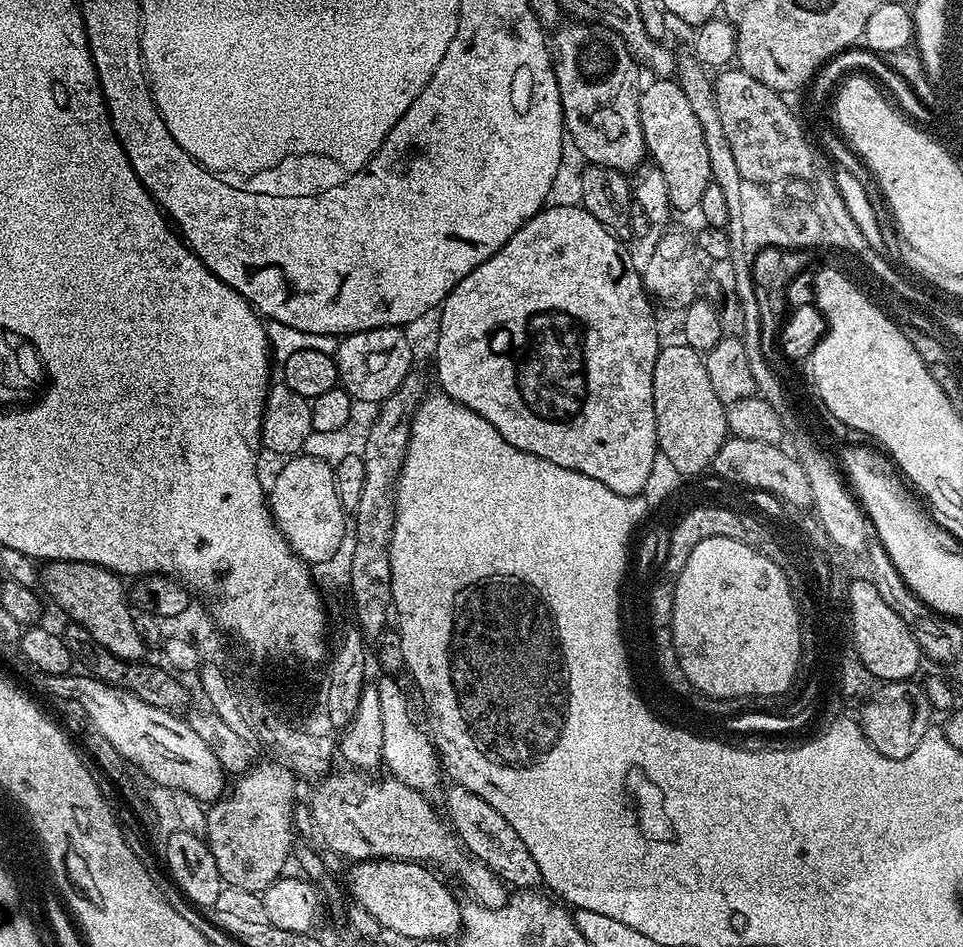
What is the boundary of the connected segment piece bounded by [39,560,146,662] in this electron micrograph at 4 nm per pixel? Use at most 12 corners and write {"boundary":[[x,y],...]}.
{"boundary":[[49,560],[42,592],[110,654],[145,659],[124,591],[97,564]]}

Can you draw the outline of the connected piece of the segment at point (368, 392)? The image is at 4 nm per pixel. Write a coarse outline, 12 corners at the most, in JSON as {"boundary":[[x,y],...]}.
{"boundary":[[404,328],[352,332],[339,387],[379,406],[413,371]]}

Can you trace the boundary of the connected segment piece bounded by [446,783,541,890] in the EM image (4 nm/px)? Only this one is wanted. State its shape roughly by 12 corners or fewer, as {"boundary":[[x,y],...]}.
{"boundary":[[461,784],[448,822],[468,854],[516,890],[541,883],[514,826]]}

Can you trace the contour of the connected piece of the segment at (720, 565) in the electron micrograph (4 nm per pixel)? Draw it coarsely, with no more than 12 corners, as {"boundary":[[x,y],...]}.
{"boundary":[[698,542],[672,614],[688,676],[721,695],[796,668],[784,572]]}

